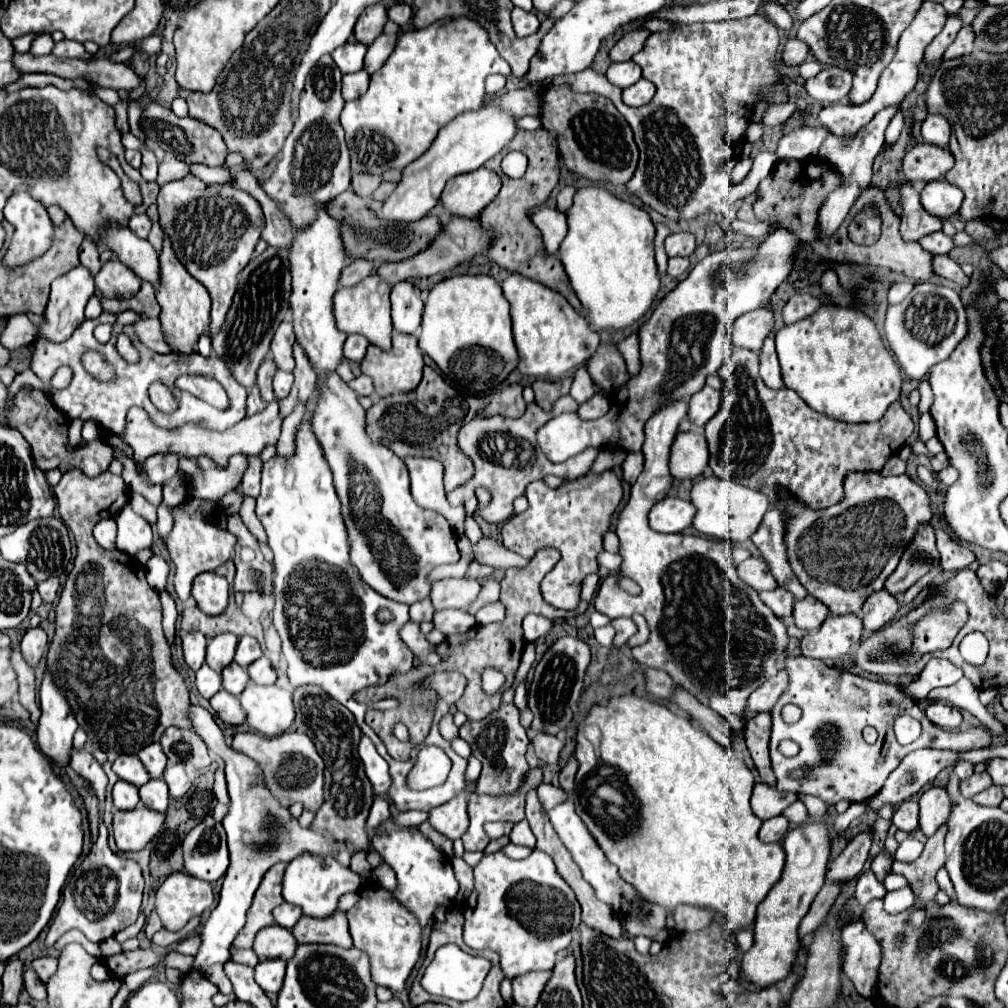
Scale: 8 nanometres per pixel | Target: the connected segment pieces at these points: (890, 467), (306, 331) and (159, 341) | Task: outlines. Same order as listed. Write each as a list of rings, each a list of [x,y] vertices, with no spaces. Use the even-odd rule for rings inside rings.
[[[896,454],[894,456],[890,456],[890,460],[886,462],[886,466],[880,470],[880,474],[882,476],[892,476],[892,474],[904,474],[906,472],[906,462],[904,460],[900,460]]]
[[[318,210],[318,218],[304,232],[296,232],[294,248],[290,250],[290,268],[292,268],[292,316],[296,340],[308,354],[316,374],[322,378],[326,372],[336,370],[342,360],[342,346],[346,334],[336,328],[332,314],[332,296],[338,290],[338,278],[346,264],[344,246],[338,232],[338,222],[328,216],[326,210]]]
[[[136,320],[134,324],[134,332],[138,336],[138,340],[142,344],[146,344],[150,350],[160,352],[160,354],[168,354],[170,346],[164,342],[164,336],[160,332],[160,320]]]

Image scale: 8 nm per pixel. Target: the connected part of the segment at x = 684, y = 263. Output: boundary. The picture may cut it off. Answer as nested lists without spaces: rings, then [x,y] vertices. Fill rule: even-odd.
[[[670,258],[668,260],[668,276],[680,276],[688,270],[688,258]]]

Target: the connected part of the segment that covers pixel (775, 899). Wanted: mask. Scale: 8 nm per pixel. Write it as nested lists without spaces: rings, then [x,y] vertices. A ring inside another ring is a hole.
[[[808,820],[808,824],[792,828],[784,838],[784,852],[786,864],[782,876],[758,906],[754,946],[742,958],[742,976],[758,988],[776,984],[792,970],[798,952],[798,924],[806,916],[812,900],[826,880],[826,860],[830,856],[830,838],[826,824],[822,820]]]

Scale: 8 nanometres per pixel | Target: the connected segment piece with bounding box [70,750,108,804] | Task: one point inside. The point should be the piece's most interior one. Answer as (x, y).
(82, 763)

